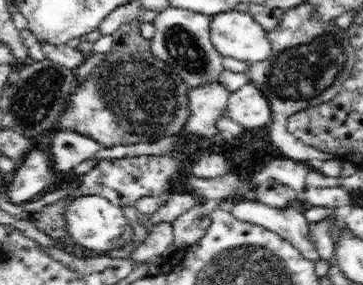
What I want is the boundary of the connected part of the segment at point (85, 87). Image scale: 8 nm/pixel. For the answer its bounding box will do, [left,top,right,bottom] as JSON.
[59,21,190,148]

